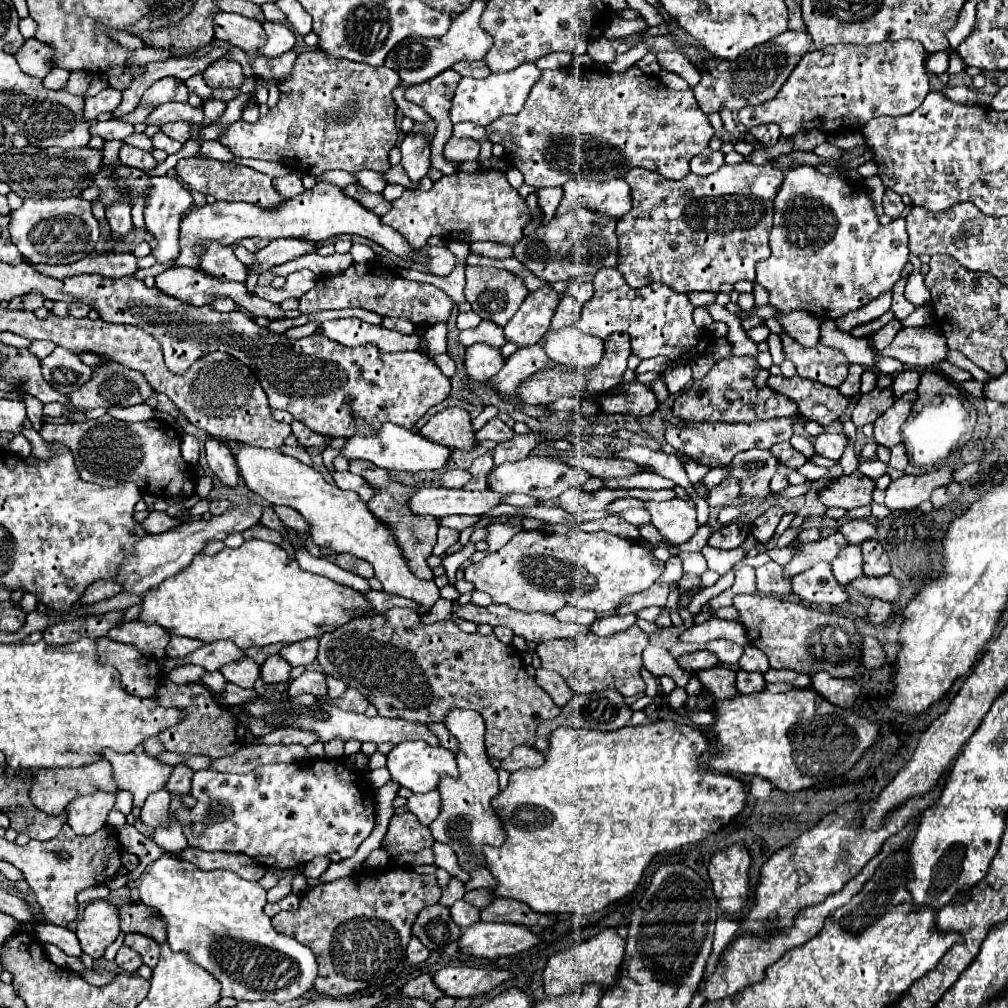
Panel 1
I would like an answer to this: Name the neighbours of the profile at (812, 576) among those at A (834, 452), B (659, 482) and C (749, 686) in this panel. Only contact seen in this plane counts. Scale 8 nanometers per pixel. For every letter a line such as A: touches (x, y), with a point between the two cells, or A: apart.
A: apart
B: apart
C: apart

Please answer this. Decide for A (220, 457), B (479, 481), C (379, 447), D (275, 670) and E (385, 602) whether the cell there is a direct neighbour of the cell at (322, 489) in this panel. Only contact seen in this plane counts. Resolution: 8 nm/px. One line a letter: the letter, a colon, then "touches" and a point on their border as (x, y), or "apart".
A: touches (232, 455)
B: apart
C: apart
D: apart
E: touches (407, 598)

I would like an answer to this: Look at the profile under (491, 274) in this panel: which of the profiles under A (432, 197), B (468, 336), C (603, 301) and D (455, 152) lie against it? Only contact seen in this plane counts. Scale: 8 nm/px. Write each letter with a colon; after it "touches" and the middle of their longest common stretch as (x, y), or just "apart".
A: apart
B: touches (493, 322)
C: apart
D: apart

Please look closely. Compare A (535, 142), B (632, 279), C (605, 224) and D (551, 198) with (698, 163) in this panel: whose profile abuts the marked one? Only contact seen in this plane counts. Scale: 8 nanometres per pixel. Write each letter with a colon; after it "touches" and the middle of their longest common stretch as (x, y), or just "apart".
A: touches (696, 155)
B: touches (708, 174)
C: apart
D: apart

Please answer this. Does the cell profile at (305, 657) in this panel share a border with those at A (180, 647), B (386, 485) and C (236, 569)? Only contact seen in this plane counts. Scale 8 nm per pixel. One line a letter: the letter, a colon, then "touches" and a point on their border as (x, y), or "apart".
A: apart
B: apart
C: touches (300, 640)

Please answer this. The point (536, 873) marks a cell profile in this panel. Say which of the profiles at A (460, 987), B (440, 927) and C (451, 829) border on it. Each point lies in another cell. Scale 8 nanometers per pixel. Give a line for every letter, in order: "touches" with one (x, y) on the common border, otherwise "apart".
A: apart
B: apart
C: touches (503, 828)

